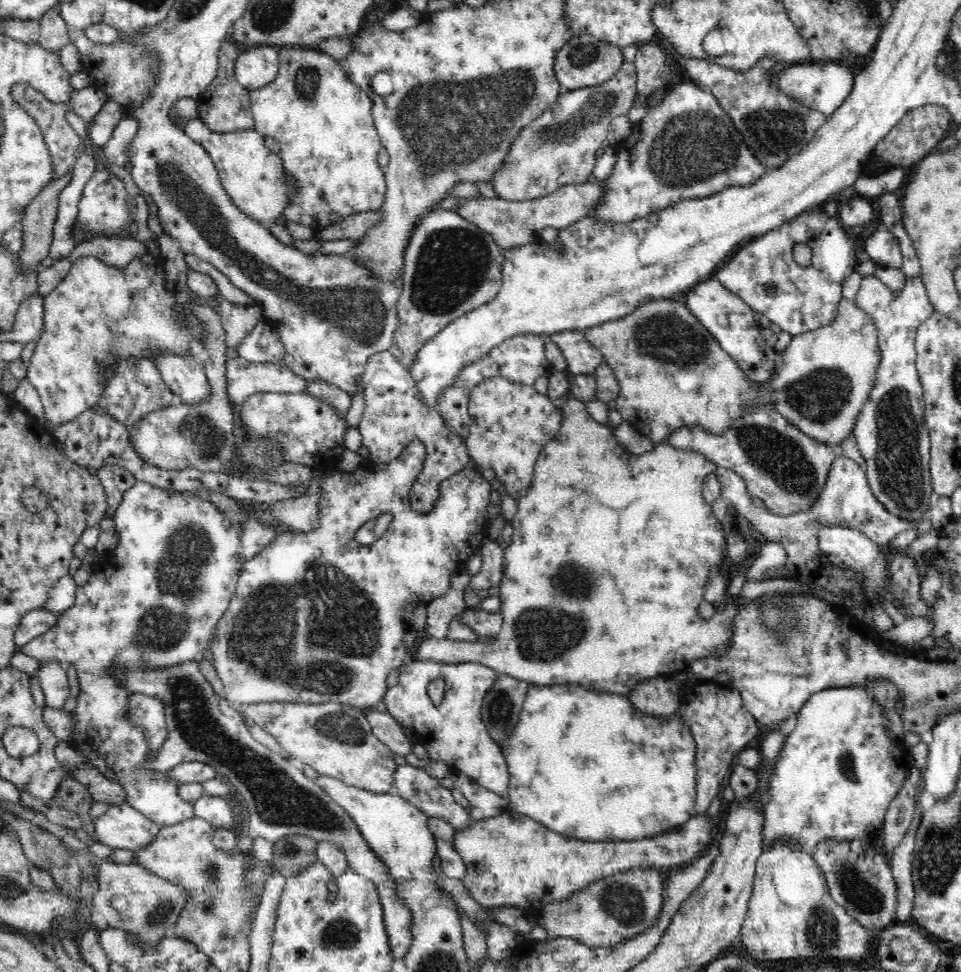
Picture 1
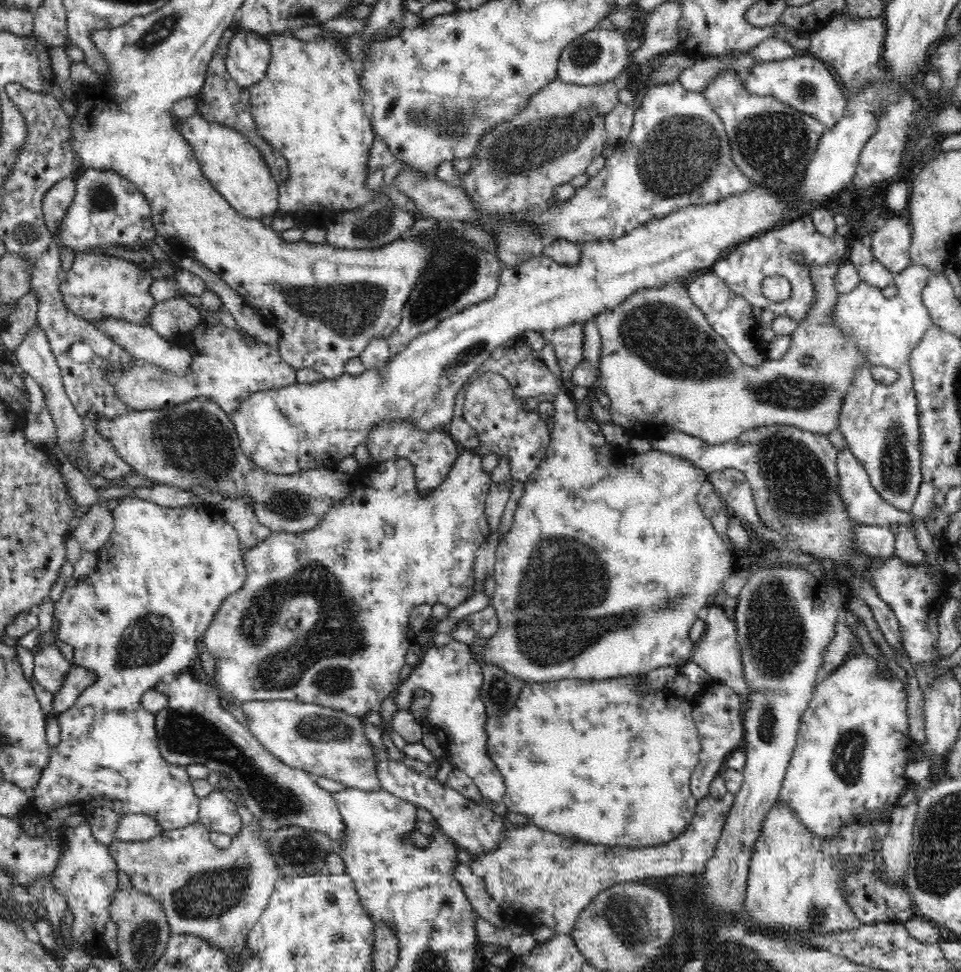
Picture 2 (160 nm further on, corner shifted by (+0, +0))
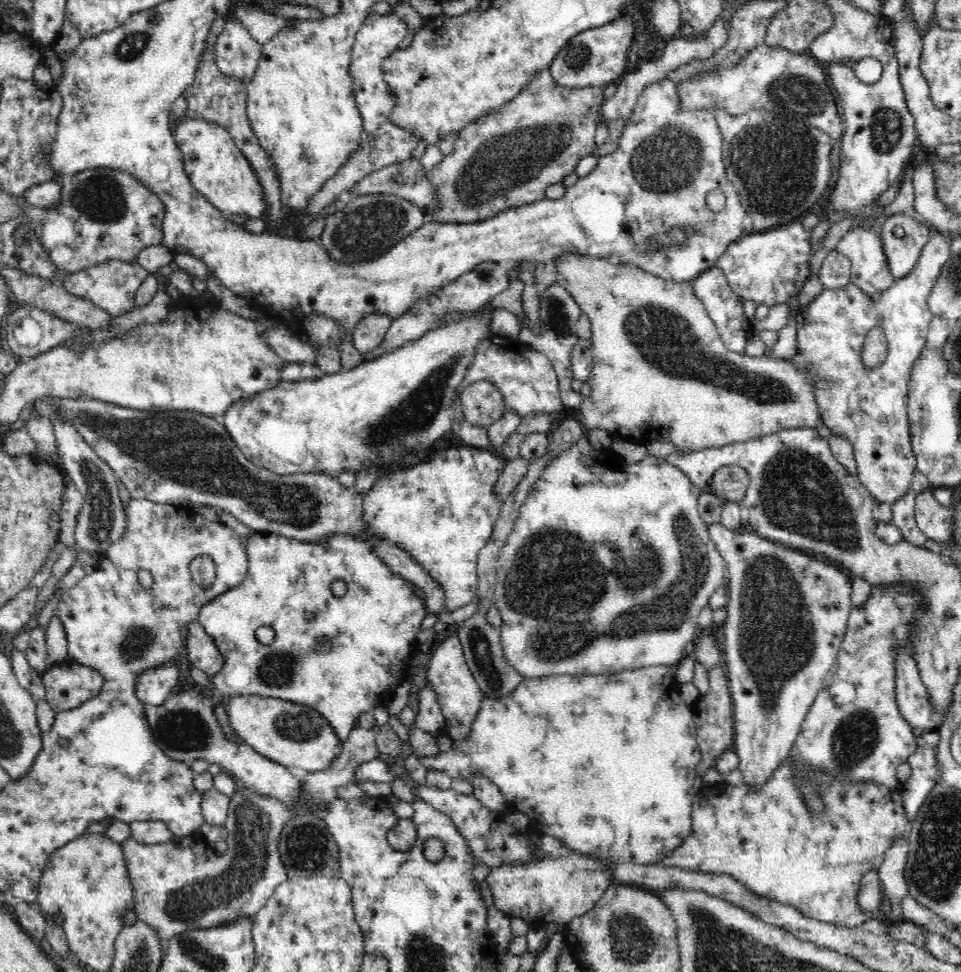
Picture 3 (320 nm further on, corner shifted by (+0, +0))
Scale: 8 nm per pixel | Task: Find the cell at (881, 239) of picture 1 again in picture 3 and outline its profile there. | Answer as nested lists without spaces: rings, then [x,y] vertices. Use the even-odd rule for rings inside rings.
[[[904,213],[891,215],[882,221],[883,250],[895,280],[905,278],[916,266],[932,233],[926,222],[918,222]]]

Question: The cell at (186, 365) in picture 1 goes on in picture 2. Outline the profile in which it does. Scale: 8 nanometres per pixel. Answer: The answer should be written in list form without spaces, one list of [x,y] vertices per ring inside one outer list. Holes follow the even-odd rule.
[[[102,317],[93,326],[100,332],[107,334],[114,343],[138,360],[154,363],[174,375],[187,375],[190,370],[192,355],[188,353],[188,350],[180,346],[175,340],[165,339],[148,325],[144,326],[120,318]]]

